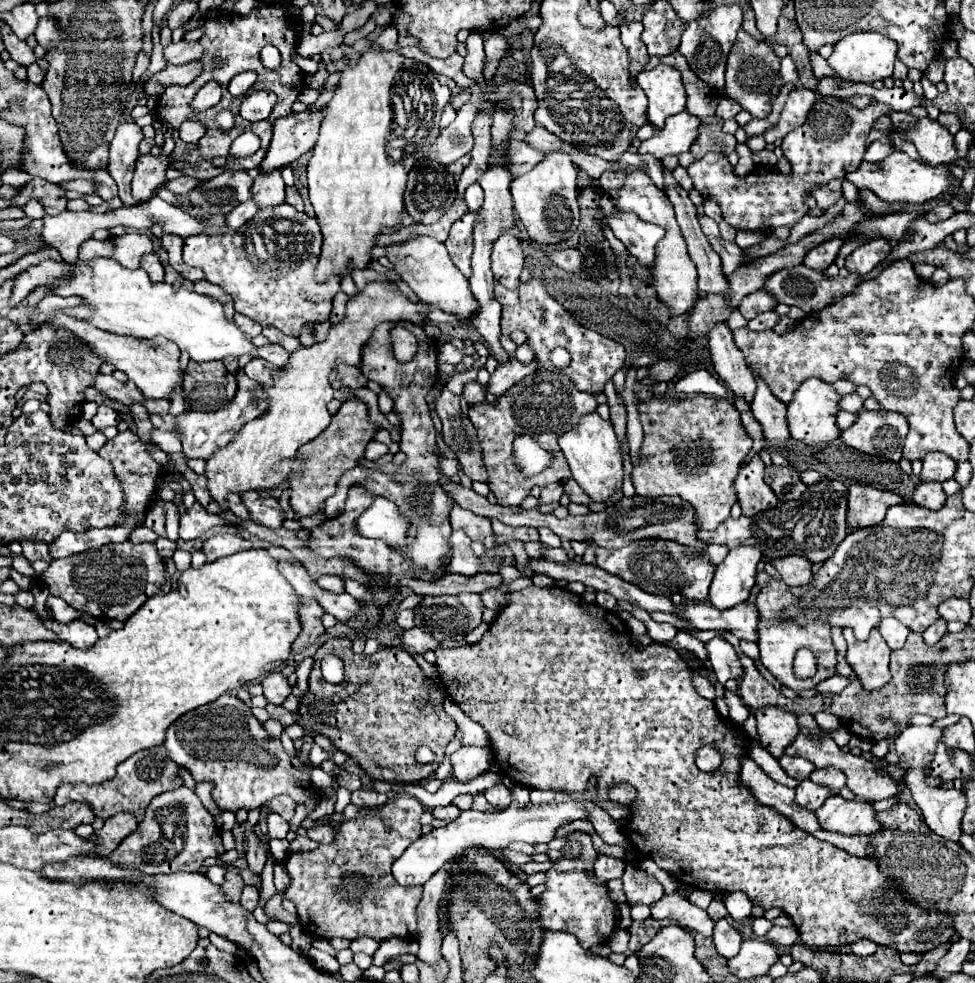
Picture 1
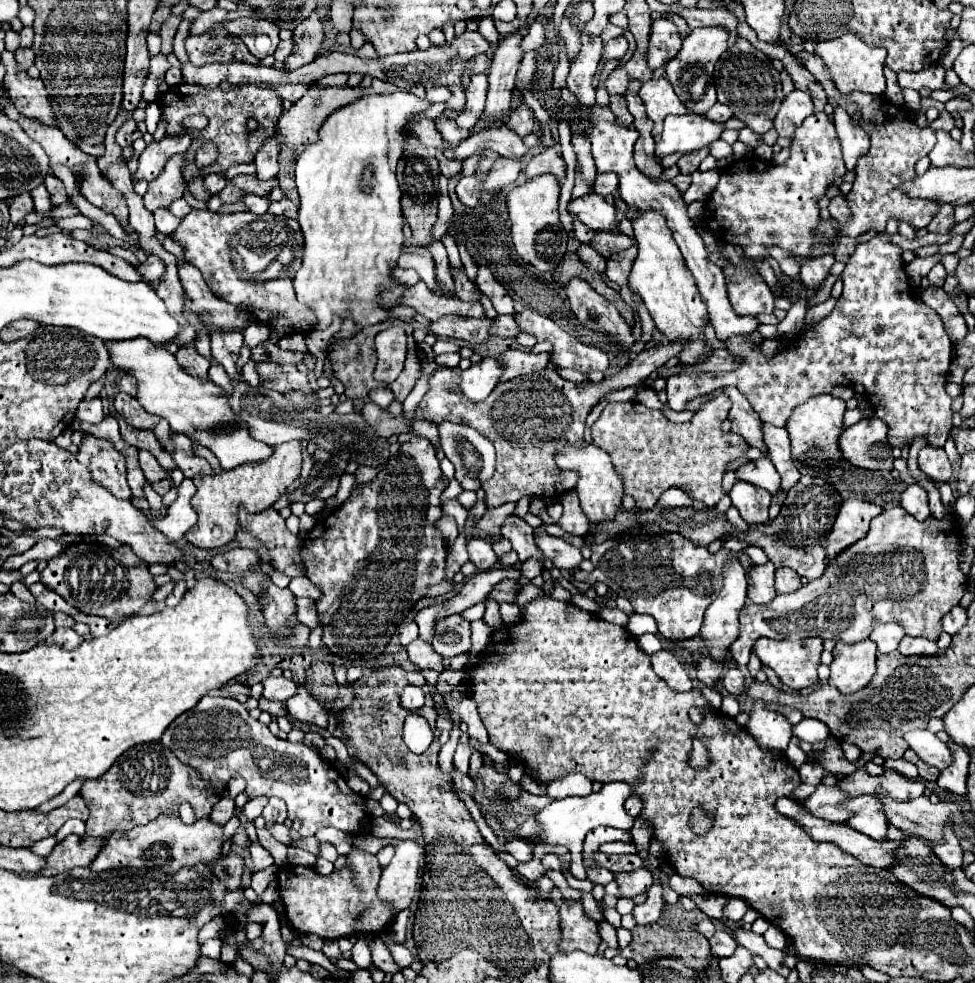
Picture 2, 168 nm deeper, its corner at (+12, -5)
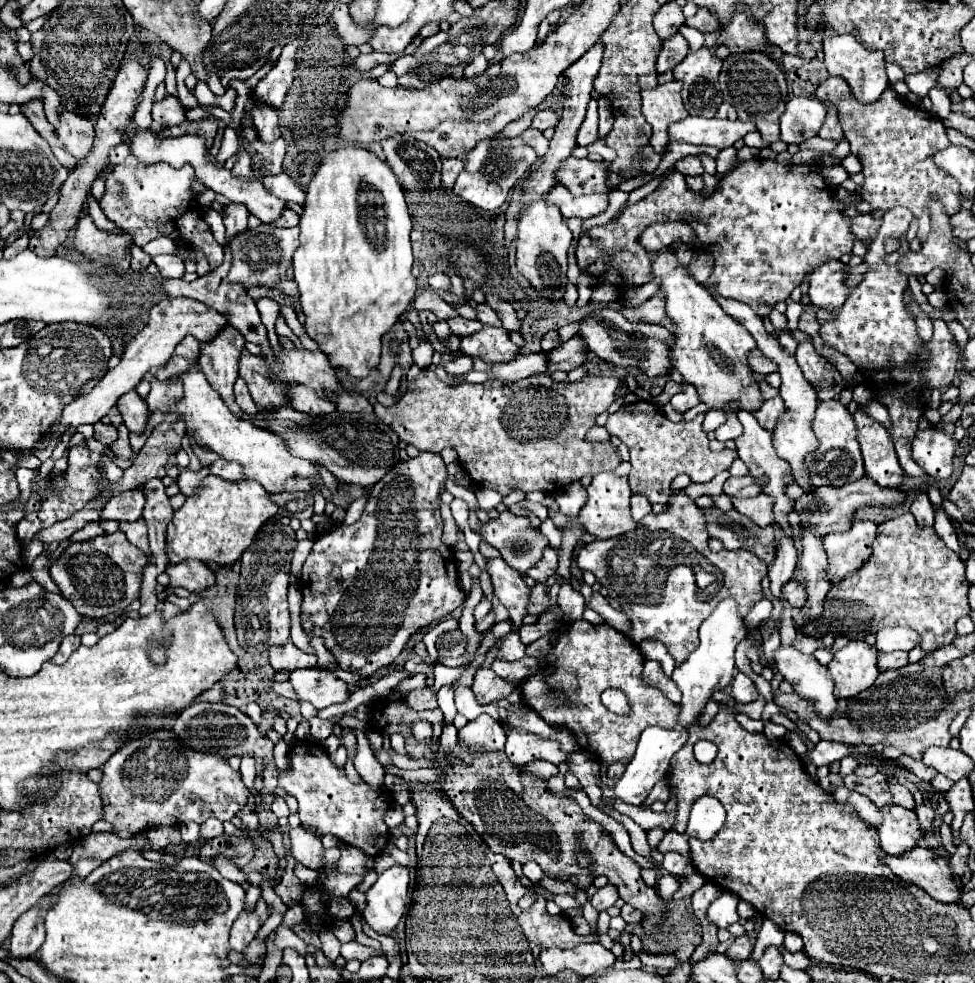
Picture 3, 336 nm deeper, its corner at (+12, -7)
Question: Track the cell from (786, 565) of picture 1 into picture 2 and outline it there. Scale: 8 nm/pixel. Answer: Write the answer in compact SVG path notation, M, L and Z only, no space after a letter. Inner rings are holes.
M783 567L783 569L775 571L775 589L777 589L777 593L793 593L801 585L803 585L801 577L793 569Z

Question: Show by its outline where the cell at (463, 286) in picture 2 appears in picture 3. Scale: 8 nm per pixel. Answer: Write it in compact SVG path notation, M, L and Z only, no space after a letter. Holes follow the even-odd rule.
M481 303L481 305L477 305L477 307L475 307L475 311L477 311L477 319L479 319L481 323L485 323L485 325L495 325L495 327L499 327L499 325L501 325L501 323L499 323L497 313L495 313L489 305Z

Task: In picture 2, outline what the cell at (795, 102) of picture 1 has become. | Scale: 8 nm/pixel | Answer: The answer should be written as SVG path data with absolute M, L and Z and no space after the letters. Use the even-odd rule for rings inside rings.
M793 89L785 97L785 101L783 101L783 105L781 105L781 109L779 109L777 117L775 117L775 129L777 129L779 137L793 137L795 129L809 115L813 115L813 101L811 101L811 97L807 93L803 93L803 91Z

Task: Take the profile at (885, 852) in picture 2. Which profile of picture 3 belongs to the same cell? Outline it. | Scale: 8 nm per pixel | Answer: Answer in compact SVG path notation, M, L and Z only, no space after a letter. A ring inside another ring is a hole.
M913 847L903 855L883 855L883 863L905 883L913 883L941 903L957 903L959 887L945 857L937 857L931 849Z

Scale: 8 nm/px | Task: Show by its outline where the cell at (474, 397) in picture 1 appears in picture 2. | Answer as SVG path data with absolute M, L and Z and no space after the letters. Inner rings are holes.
M485 357L461 373L459 389L467 395L467 399L483 401L495 389L501 375L503 375L501 359L499 357Z

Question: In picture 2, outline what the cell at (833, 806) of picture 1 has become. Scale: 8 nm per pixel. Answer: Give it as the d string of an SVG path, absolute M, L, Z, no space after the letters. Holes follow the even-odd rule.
M861 795L861 797L851 797L849 801L843 803L845 809L853 809L855 815L851 821L847 821L855 831L873 837L877 841L887 839L887 825L889 819L883 813L883 801L875 795Z

